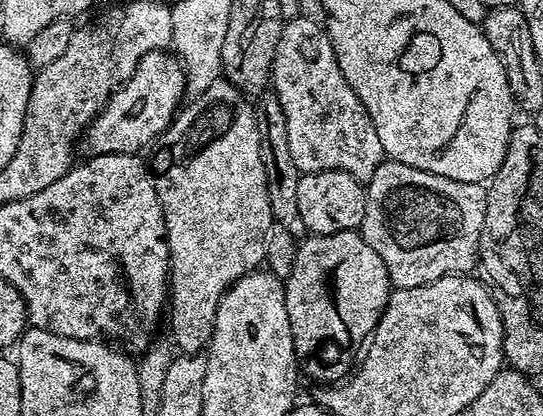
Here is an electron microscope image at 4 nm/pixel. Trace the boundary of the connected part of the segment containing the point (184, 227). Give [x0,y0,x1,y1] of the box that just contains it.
[151,79,275,353]

